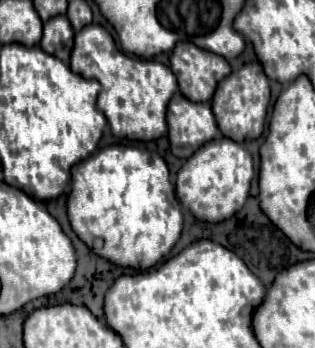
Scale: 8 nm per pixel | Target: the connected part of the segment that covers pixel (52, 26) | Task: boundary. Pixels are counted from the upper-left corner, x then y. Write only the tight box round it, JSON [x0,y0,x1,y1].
[40,16,74,64]

